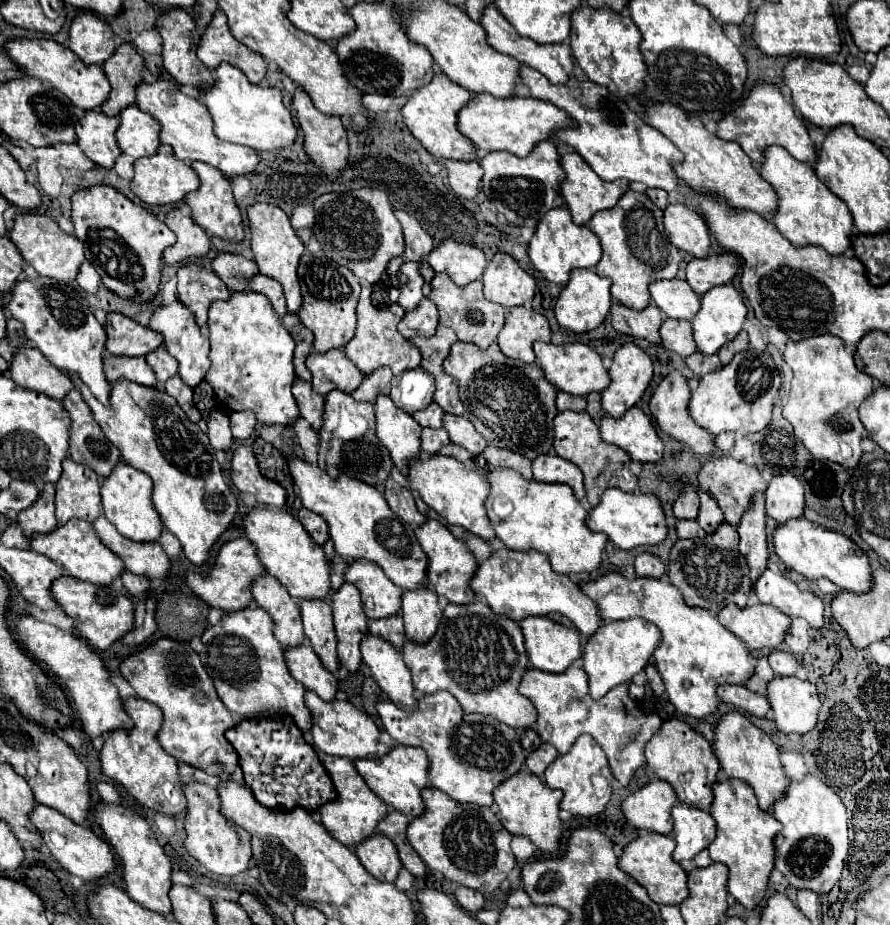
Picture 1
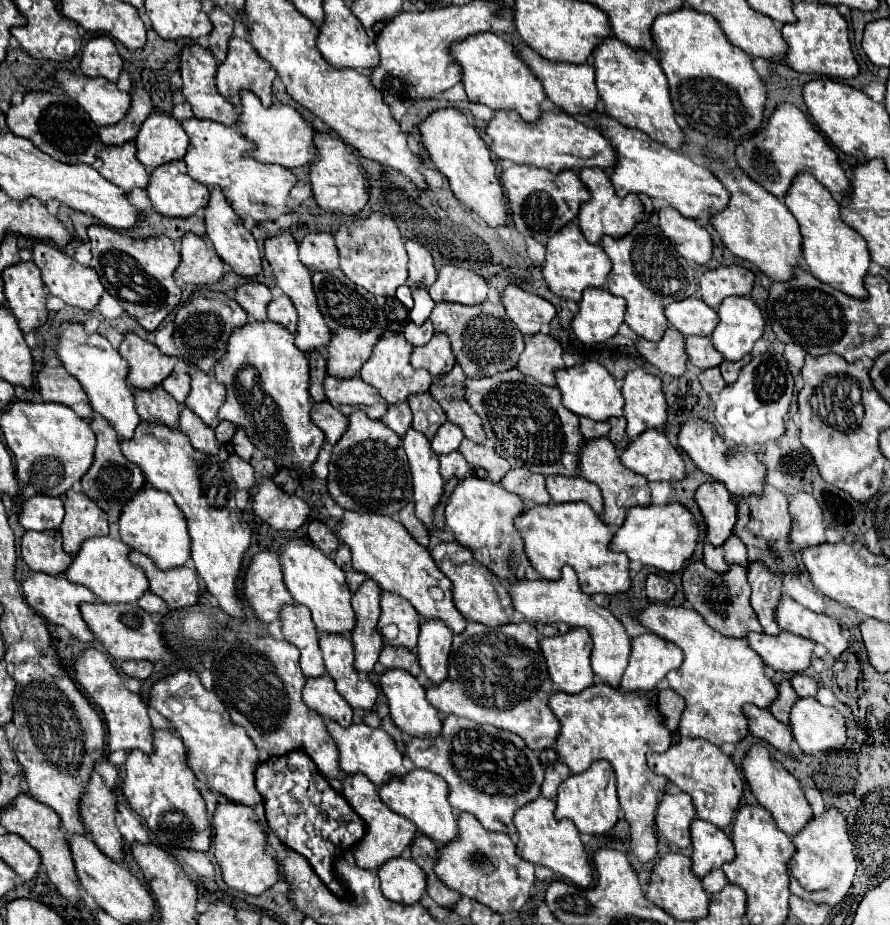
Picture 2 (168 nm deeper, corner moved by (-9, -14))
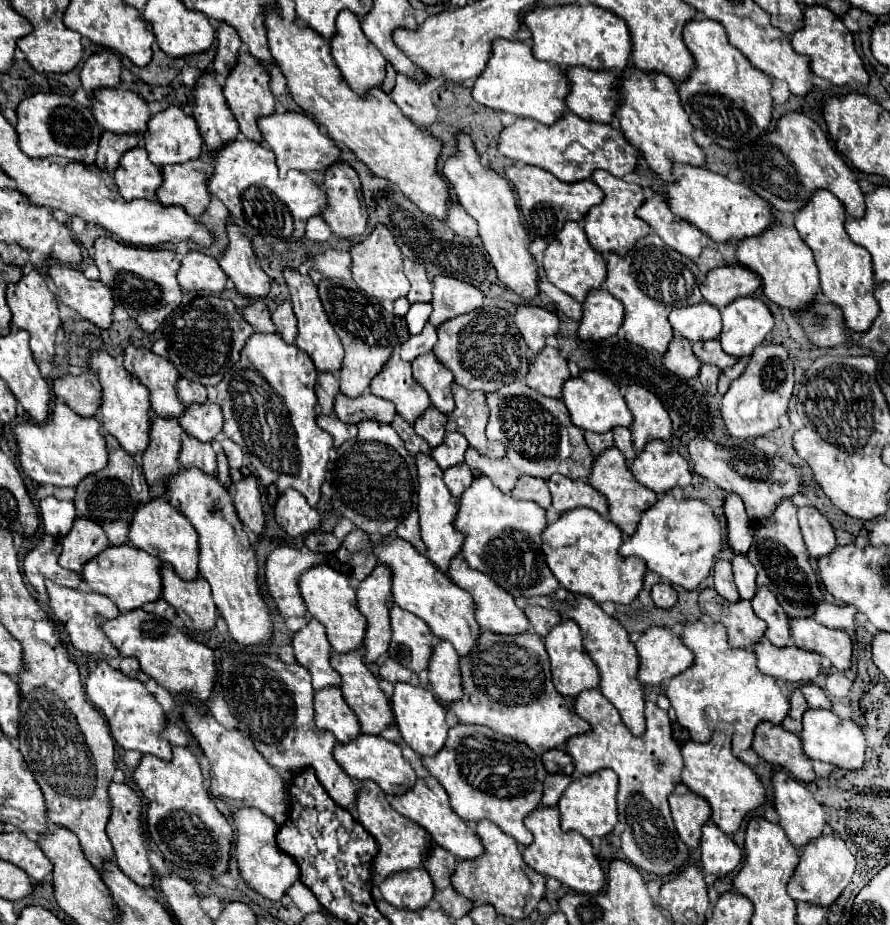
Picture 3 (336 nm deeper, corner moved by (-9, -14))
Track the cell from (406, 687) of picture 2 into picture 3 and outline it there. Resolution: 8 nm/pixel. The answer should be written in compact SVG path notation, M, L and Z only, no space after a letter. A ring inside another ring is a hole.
M397 682L393 696L391 696L391 708L395 714L397 728L403 736L403 740L419 754L419 756L433 756L439 752L447 738L447 722L445 722L445 706L439 706L439 700L425 690L423 686L411 686L407 682Z

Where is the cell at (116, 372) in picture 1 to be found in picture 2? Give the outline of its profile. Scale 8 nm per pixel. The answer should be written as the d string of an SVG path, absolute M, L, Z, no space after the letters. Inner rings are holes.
M161 386L149 392L137 390L135 406L143 422L161 422L167 424L167 428L177 428L179 424L179 404Z

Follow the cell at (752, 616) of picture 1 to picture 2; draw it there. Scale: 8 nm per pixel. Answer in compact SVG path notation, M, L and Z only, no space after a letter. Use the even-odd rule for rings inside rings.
M749 632L747 642L767 666L785 674L799 674L807 670L815 648L815 642L787 632L781 632L779 636Z

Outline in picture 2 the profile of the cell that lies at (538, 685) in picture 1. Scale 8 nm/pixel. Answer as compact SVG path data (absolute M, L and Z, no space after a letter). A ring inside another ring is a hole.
M593 684L579 694L557 692L549 698L549 706L561 722L561 734L559 734L557 744L555 744L559 760L563 760L571 768L573 774L587 770L597 760L611 762L611 766L617 774L617 794L619 802L621 802L621 810L623 810L623 816L625 816L625 820L629 822L629 828L631 828L631 852L635 854L635 858L641 864L655 860L657 852L659 852L657 832L655 832L655 810L659 806L659 798L665 790L667 778L651 772L645 756L647 756L649 750L665 752L671 746L671 732L667 730L665 720L659 714L659 710L653 708L647 698L641 698L633 692L617 692L617 690L609 688L607 684Z

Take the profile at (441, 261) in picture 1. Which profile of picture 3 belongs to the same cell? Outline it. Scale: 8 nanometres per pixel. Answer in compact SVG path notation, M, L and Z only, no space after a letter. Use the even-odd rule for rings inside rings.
M439 274L433 278L433 312L429 322L433 326L439 326L443 320L481 308L483 302L485 294L477 286L453 276Z

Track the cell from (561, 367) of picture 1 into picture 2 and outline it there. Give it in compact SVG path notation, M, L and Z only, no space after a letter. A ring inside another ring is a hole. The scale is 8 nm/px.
M585 362L573 368L555 372L557 388L563 394L563 404L577 416L591 418L595 422L607 422L613 416L623 416L623 394L615 386L613 376L599 362Z

